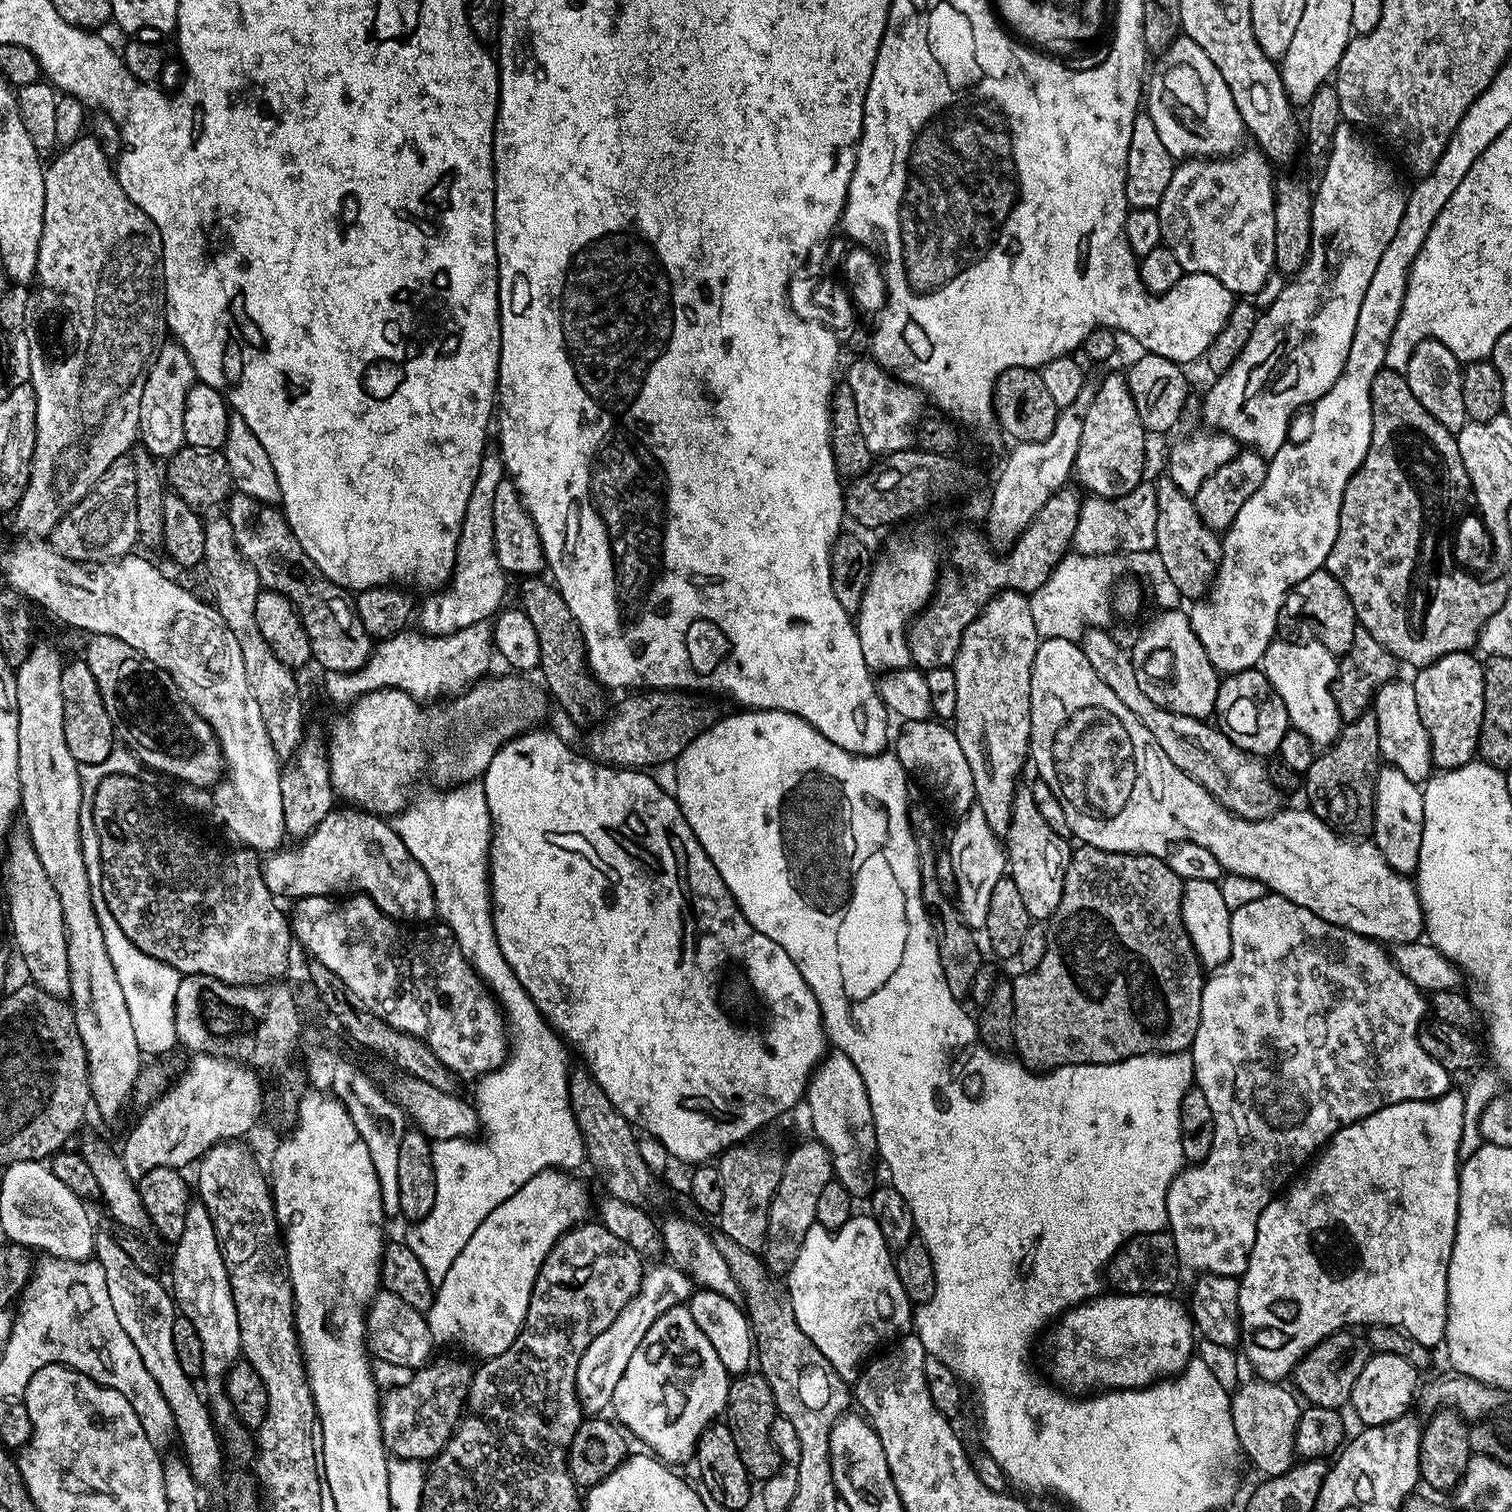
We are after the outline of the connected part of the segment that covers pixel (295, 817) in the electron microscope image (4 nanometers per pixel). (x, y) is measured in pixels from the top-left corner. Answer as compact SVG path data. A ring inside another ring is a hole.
M312 738L304 739L294 759L281 771L280 777L285 833L291 839L294 837L294 840L304 839L334 810L336 803L325 745Z

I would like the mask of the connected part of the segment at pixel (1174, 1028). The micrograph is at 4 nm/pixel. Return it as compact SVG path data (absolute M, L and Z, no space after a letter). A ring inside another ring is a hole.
M1089 844L1077 847L1073 851L1062 890L1062 902L1053 914L1050 927L1047 929L1046 954L1042 954L1042 962L1038 962L1034 971L1017 975L1017 980L1011 981L1014 998L1012 1042L1015 1055L1023 1063L1033 1070L1051 1070L1067 1064L1117 1064L1131 1056L1142 1056L1146 1052L1188 1052L1191 1049L1198 1034L1198 1022L1202 1014L1202 990L1206 972L1182 920L1184 885L1185 881L1181 880L1178 874L1174 874L1167 859L1158 856L1141 856L1134 852L1111 852Z

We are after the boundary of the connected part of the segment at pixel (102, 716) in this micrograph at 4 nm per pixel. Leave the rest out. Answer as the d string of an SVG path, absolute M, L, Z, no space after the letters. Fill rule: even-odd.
M80 658L73 664L64 664L62 670L62 702L64 703L64 725L66 726L66 746L70 746L70 754L74 754L77 764L104 764L112 756L112 740L114 729L112 719L104 705L104 699L90 674L87 659Z

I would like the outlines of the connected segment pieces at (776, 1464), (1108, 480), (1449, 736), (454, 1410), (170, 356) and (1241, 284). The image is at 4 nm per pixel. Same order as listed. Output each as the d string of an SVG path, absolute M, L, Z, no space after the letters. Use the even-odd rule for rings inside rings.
M759 1374L750 1375L737 1375L729 1383L726 1423L734 1434L734 1446L738 1446L738 1458L742 1458L742 1466L746 1466L748 1475L753 1481L763 1482L778 1474L782 1467L778 1450L770 1438L770 1426L774 1426L774 1418L778 1413L774 1394L766 1378Z
M1123 375L1108 376L1097 387L1092 396L1092 405L1086 410L1086 418L1082 422L1082 438L1078 442L1078 454L1074 465L1074 476L1079 487L1085 493L1094 496L1121 496L1130 494L1145 479L1144 476L1144 436L1146 429L1138 414L1138 406L1128 389L1127 379Z
M1471 651L1446 654L1432 664L1424 665L1415 673L1416 677L1411 681L1414 694L1418 698L1418 714L1422 714L1422 722L1430 738L1432 762L1440 770L1466 766L1478 756L1484 709L1484 664L1476 661L1472 655Z
M440 1360L429 1363L415 1373L413 1380L405 1382L401 1388L392 1388L382 1396L380 1406L380 1429L384 1439L384 1447L389 1449L393 1457L401 1460L431 1461L446 1446L446 1442L455 1432L462 1419L462 1409L468 1399L468 1387L472 1385L473 1369L467 1368L460 1360Z
M178 342L161 344L156 359L148 367L146 386L142 386L138 440L150 454L158 458L171 458L174 453L185 447L186 398L195 383L197 383L196 371L190 360L190 354L186 354L186 350Z
M1245 147L1227 158L1193 158L1177 163L1173 170L1173 177L1170 178L1169 185L1166 186L1165 193L1162 194L1158 207L1160 225L1162 226L1162 240L1168 249L1178 258L1178 266L1182 266L1185 274L1197 272L1198 274L1210 274L1226 286L1237 297L1252 298L1262 290L1266 278L1276 268L1276 255L1274 254L1274 212L1276 210L1276 180L1272 176L1273 161L1269 160L1263 152L1255 147Z

